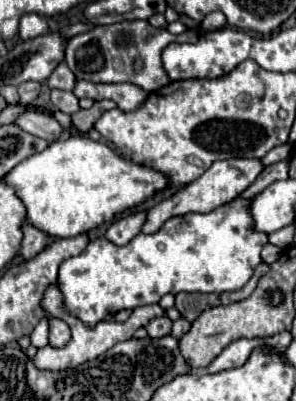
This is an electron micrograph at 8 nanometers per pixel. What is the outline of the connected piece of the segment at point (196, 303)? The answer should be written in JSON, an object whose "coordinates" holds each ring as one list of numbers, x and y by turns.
{"coordinates":[[181,292,181,294,175,296,175,308,179,310,179,314,185,320,193,322,203,310,225,304,223,298,225,296,221,296,221,294,189,294,189,292]]}

